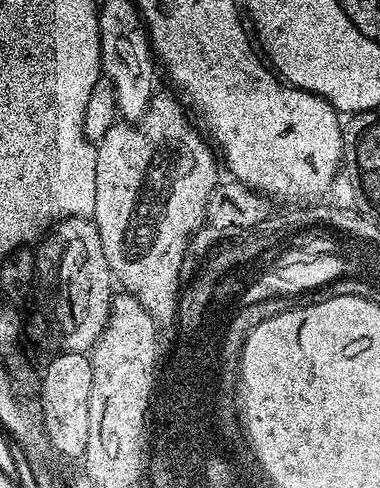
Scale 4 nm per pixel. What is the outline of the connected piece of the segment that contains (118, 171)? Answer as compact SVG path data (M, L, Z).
M158 91L150 99L141 120L113 124L97 144L95 210L91 217L99 230L103 258L107 258L114 281L120 287L122 284L125 287L122 289L135 297L143 310L158 322L172 321L176 317L179 303L177 287L181 284L181 271L185 268L185 251L189 248L189 239L203 228L207 198L211 198L219 183L219 156L214 145L196 123L189 124L191 116L186 105L172 91L169 92Z

